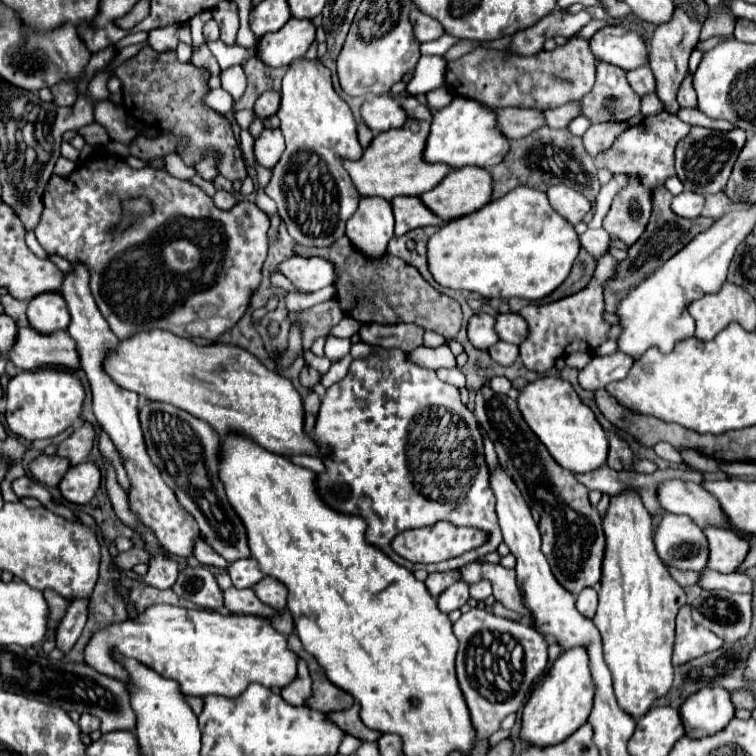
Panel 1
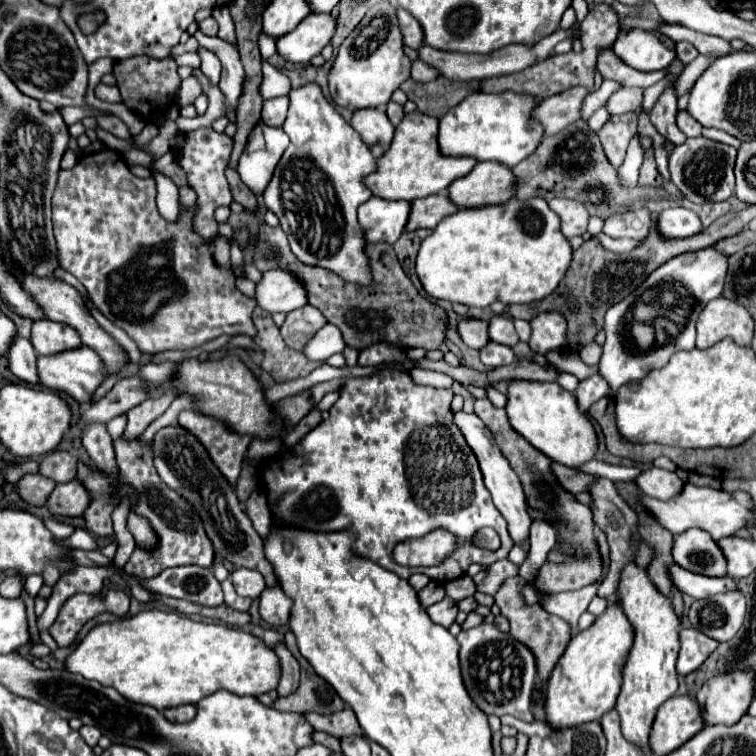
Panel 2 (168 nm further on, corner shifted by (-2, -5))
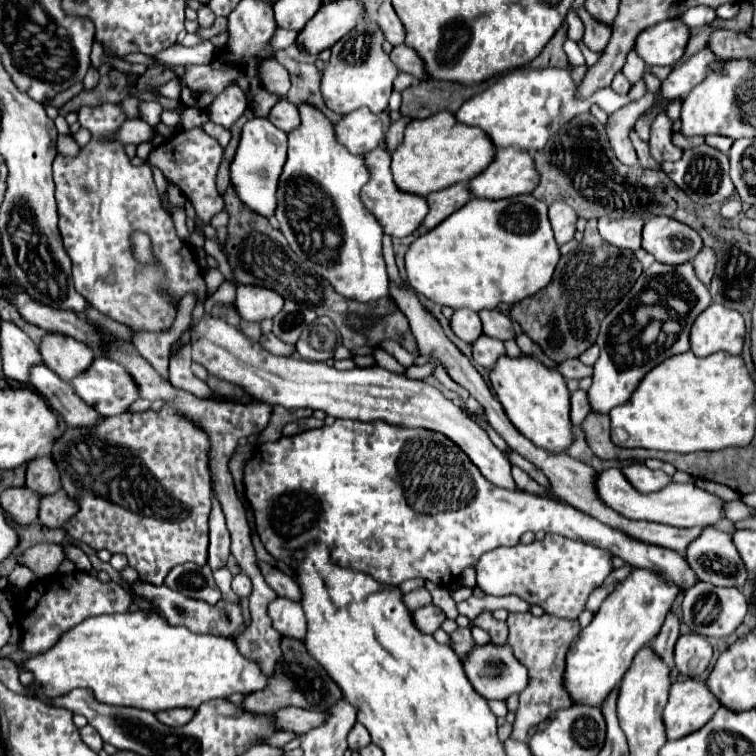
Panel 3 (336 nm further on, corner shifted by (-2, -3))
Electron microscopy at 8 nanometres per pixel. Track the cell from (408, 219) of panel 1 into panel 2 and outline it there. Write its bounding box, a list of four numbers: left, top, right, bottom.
[406,194,458,230]

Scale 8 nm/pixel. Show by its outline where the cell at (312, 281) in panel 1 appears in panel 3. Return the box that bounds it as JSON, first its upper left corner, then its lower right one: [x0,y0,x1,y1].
[236,286,284,322]

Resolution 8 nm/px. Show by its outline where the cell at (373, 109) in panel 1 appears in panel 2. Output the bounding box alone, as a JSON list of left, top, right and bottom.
[350,108,394,148]

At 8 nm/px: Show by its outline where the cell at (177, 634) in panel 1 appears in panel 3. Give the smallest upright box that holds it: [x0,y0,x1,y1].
[22,612,268,712]

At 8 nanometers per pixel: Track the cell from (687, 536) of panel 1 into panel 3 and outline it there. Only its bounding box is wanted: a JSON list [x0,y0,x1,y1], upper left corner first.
[684,526,746,588]

